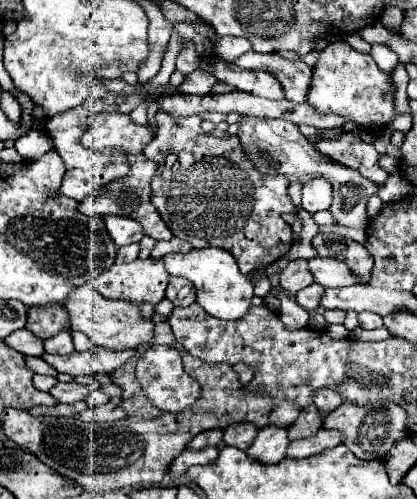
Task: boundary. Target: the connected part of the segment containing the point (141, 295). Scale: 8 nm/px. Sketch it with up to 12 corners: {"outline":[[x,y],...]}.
{"outline":[[161,259],[113,265],[93,283],[107,299],[165,297],[169,273]]}

